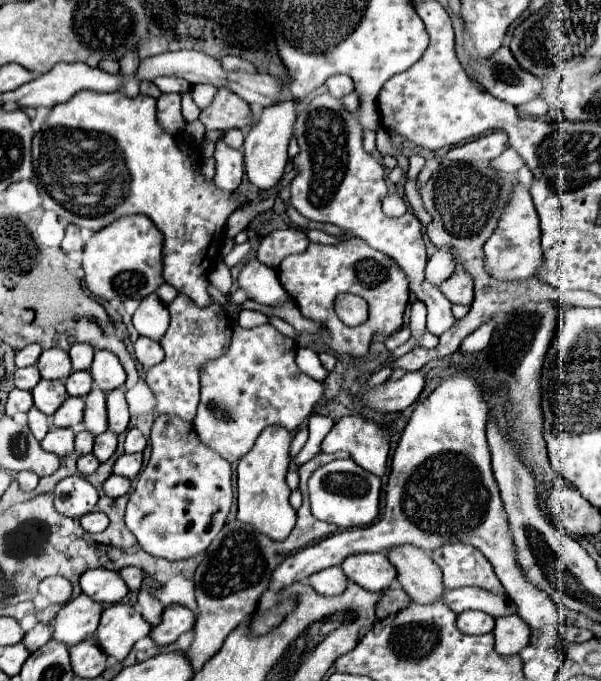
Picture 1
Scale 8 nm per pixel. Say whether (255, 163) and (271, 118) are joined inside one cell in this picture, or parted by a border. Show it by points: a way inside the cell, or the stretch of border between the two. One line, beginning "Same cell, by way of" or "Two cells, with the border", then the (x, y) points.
Same cell, by way of (263, 139)

